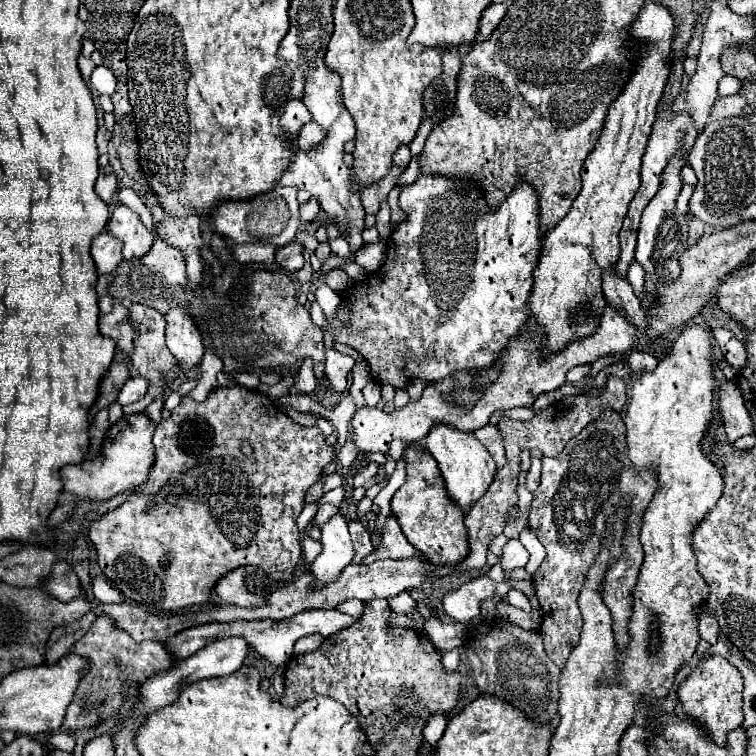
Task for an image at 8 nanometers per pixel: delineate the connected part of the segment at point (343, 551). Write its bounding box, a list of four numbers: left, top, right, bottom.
[312,510,354,586]

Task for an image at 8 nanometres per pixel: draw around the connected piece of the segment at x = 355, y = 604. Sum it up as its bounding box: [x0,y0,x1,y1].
[336,599,365,619]

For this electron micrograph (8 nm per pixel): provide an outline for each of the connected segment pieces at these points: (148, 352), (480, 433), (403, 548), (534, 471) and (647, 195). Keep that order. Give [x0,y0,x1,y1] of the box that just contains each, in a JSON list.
[[122,304,176,414],[474,424,506,466],[382,514,416,558],[526,460,540,490],[616,114,696,278]]

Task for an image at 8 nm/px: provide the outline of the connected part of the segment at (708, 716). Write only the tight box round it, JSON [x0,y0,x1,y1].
[678,656,742,746]

